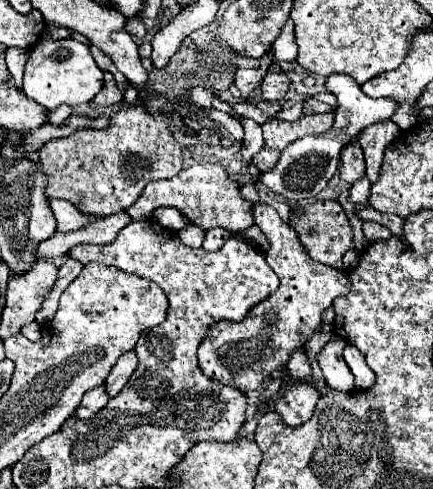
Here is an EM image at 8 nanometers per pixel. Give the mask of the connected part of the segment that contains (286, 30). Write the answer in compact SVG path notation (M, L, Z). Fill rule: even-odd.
M293 20L285 22L281 34L273 42L273 56L279 62L291 62L297 56L297 44L293 38Z

